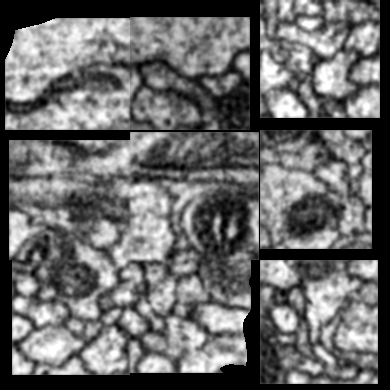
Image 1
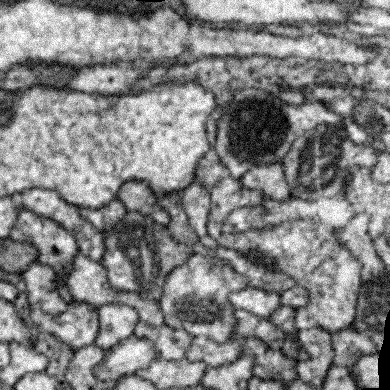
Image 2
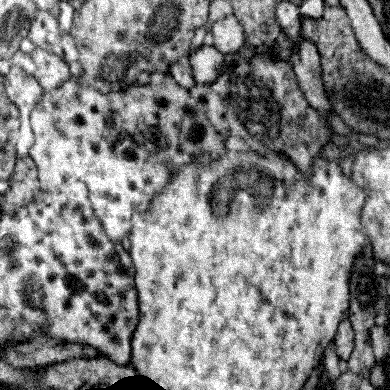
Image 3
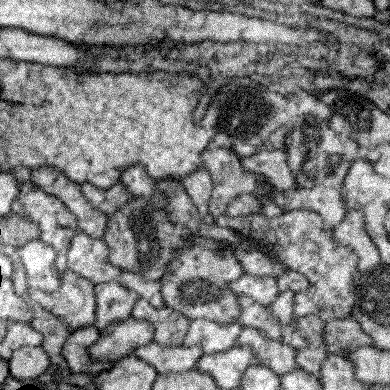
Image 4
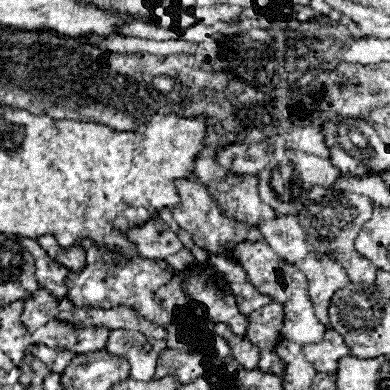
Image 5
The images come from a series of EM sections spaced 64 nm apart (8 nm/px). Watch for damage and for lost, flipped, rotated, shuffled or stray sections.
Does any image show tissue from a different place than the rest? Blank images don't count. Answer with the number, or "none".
3

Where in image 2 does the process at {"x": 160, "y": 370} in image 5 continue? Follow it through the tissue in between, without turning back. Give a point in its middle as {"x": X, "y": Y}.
{"x": 214, "y": 355}

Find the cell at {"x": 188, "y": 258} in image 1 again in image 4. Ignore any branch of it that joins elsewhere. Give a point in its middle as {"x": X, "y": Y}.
{"x": 230, "y": 179}

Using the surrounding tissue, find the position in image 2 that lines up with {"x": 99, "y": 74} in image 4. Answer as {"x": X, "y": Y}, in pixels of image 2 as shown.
{"x": 116, "y": 97}

